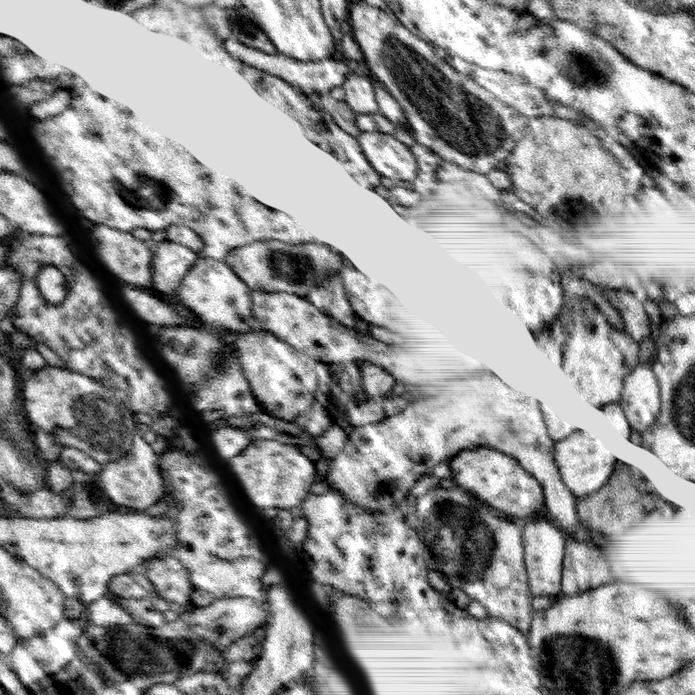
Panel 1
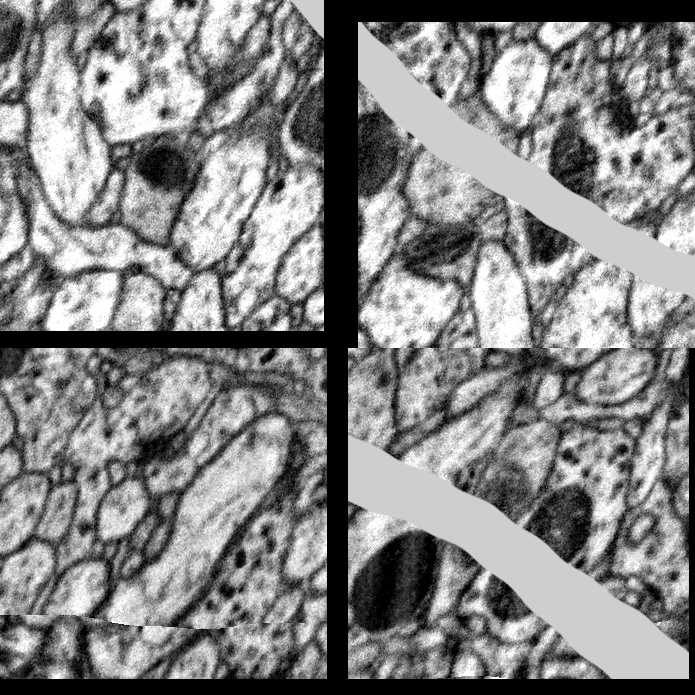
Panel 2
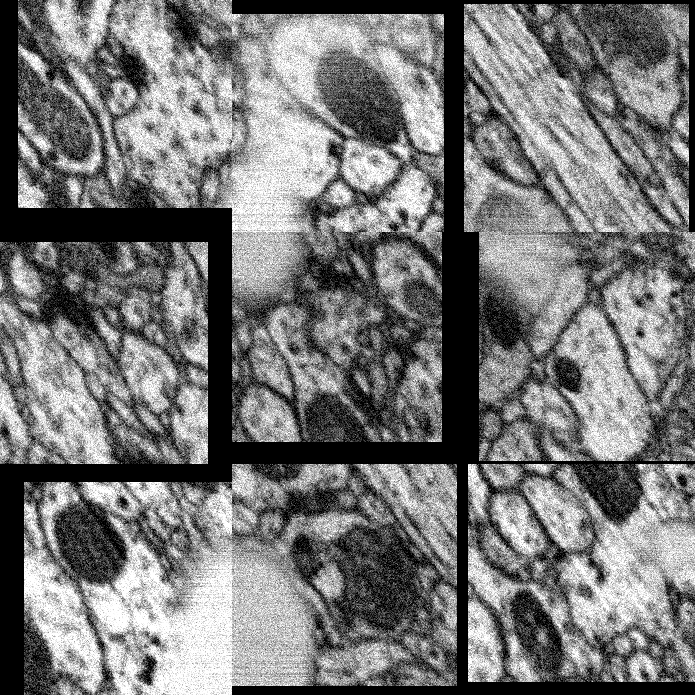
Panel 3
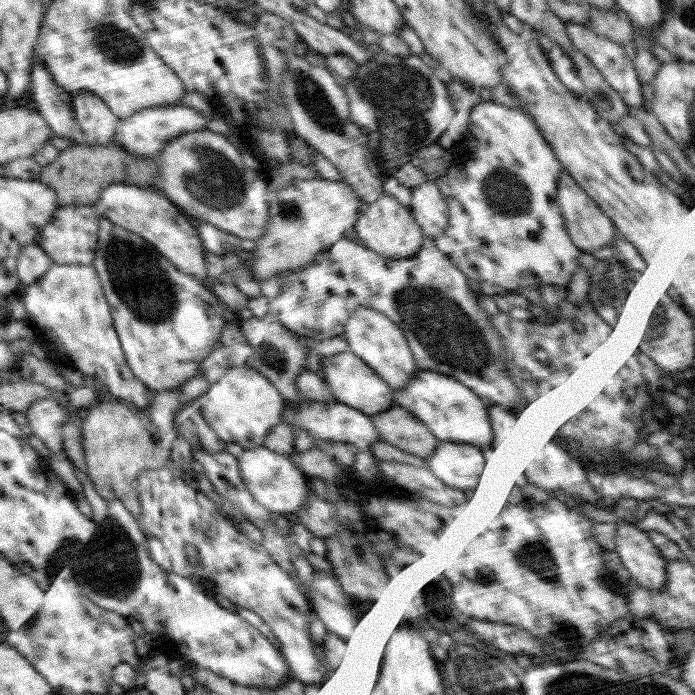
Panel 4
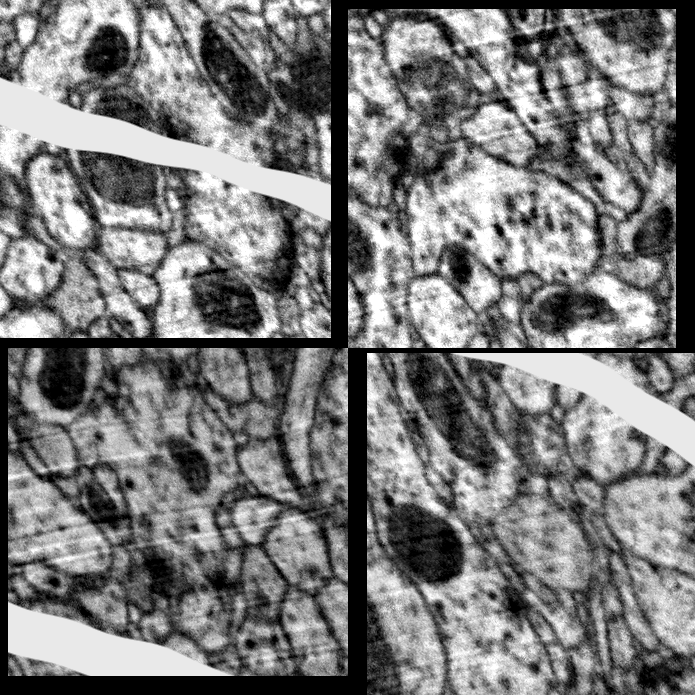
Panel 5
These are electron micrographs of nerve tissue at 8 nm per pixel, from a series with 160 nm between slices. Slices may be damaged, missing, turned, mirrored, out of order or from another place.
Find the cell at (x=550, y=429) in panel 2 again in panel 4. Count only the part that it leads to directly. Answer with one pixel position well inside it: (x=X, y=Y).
(x=586, y=228)

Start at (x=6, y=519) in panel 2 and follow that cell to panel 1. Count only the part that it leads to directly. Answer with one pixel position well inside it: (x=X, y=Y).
(x=211, y=288)

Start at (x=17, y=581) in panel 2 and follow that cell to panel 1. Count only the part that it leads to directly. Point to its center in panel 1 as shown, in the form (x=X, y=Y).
(x=284, y=375)

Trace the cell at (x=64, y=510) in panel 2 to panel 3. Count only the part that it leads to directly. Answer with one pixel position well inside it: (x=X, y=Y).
(x=501, y=473)

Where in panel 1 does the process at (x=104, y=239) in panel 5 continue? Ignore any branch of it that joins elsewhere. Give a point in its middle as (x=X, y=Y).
(x=545, y=548)

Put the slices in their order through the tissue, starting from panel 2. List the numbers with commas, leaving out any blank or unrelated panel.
2, 3, 4, 5, 1

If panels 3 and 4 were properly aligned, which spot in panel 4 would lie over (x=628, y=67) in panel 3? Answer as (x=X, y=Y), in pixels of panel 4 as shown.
(x=692, y=118)

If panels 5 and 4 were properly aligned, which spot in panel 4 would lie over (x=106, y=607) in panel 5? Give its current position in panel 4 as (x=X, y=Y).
(x=319, y=578)

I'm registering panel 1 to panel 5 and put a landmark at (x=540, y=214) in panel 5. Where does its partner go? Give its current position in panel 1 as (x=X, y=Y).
(x=213, y=526)

